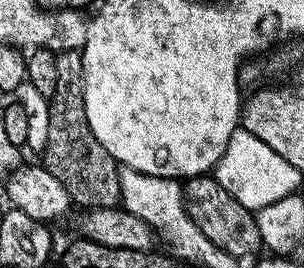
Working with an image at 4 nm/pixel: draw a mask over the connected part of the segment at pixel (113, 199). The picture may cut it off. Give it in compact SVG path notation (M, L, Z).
M75 50L57 53L55 67L59 70L59 83L49 101L49 130L43 150L44 168L69 192L70 198L83 207L116 206L121 194L117 174L119 166L114 157L95 139L85 121L85 84L81 70L81 55Z

